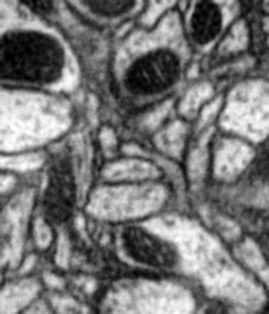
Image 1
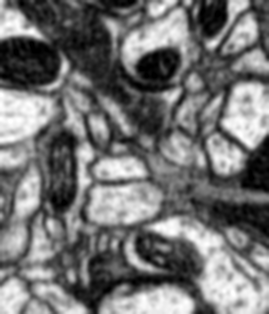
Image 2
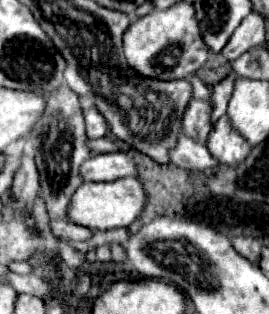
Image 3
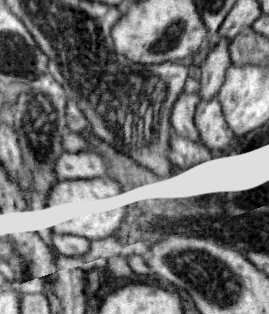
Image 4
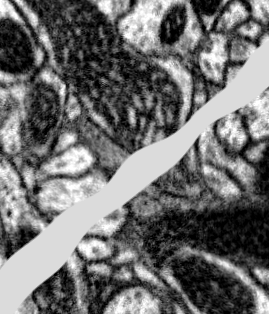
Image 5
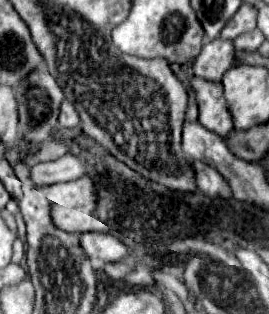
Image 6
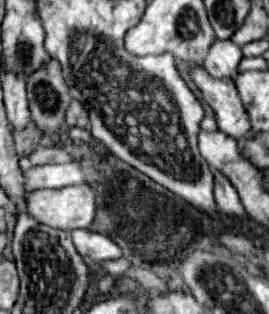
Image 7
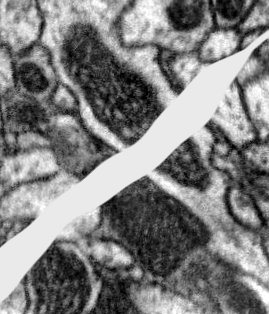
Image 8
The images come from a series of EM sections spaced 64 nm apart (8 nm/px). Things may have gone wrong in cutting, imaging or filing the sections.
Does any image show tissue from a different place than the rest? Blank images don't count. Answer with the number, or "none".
none

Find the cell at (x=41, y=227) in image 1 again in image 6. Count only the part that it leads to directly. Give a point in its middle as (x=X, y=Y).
(x=102, y=247)

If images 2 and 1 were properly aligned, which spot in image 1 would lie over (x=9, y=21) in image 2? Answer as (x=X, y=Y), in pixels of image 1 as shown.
(x=12, y=12)

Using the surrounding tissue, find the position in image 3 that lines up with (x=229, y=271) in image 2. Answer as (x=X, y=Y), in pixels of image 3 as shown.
(x=229, y=274)

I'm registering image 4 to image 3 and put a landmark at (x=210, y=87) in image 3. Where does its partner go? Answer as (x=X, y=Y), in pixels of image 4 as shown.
(x=200, y=73)

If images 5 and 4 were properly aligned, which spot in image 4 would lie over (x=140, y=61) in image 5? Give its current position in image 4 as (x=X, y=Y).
(x=135, y=66)

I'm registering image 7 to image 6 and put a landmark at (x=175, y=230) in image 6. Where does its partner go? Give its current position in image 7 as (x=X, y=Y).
(x=187, y=233)

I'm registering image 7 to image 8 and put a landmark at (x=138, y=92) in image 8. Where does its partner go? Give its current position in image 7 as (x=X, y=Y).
(x=149, y=97)

